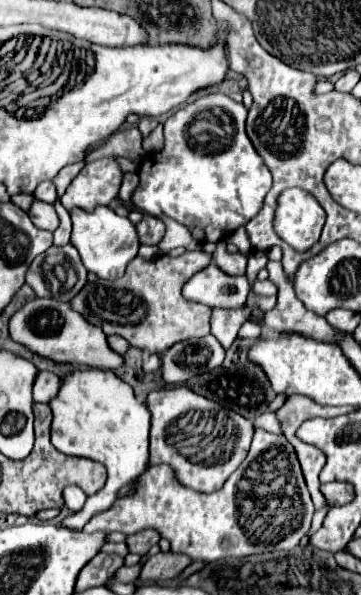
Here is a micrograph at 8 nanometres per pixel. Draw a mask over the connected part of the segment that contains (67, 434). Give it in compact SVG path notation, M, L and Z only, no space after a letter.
M82 369L62 379L62 387L50 403L54 421L52 421L52 445L76 457L88 457L106 467L108 479L100 493L88 497L82 511L72 513L62 519L62 525L68 529L82 529L94 513L108 509L120 489L134 481L148 469L148 433L150 433L150 411L146 403L138 401L132 387L118 379L112 371L100 369Z

